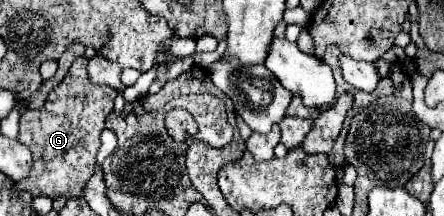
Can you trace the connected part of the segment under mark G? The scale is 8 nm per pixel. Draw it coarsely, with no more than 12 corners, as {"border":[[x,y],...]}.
{"border":[[79,57],[21,115],[19,191],[81,197],[119,93]]}

